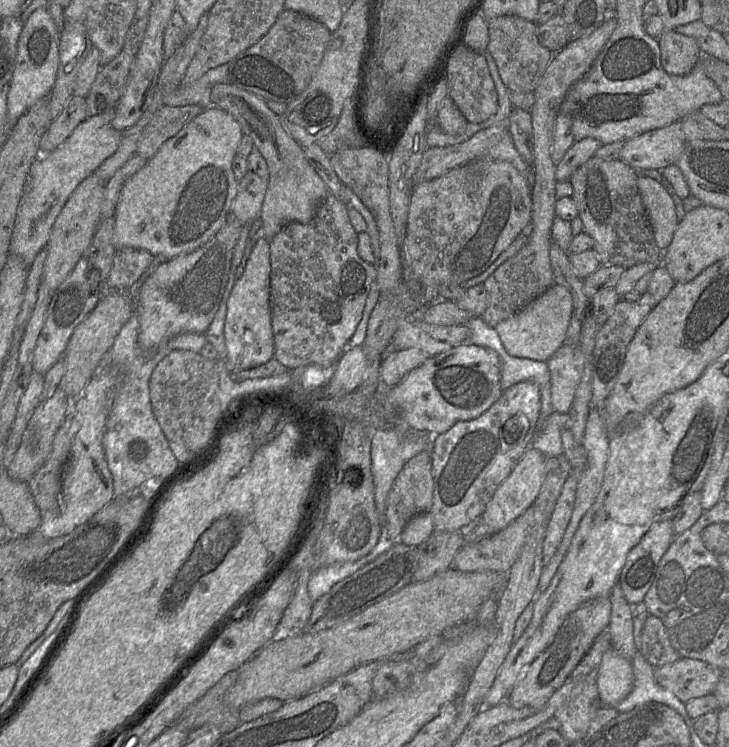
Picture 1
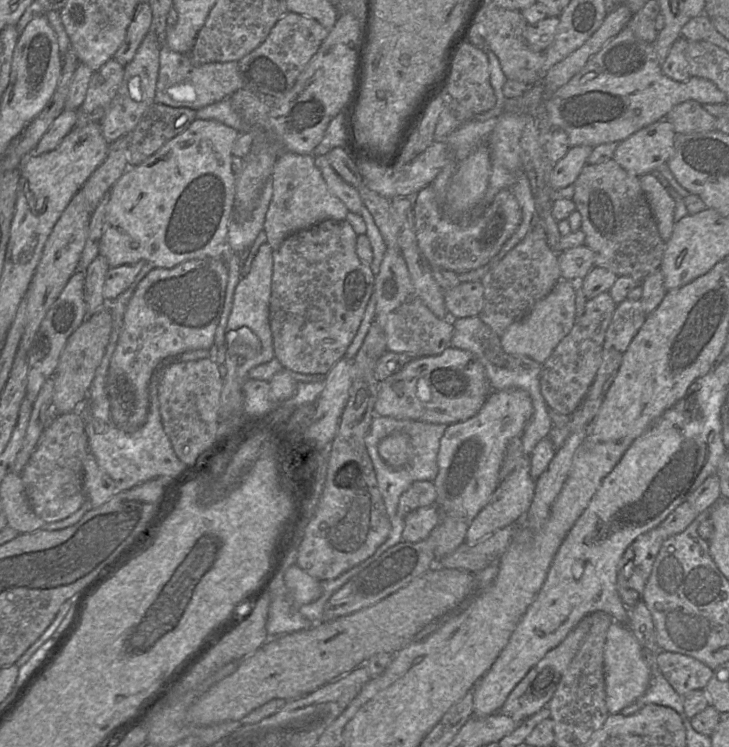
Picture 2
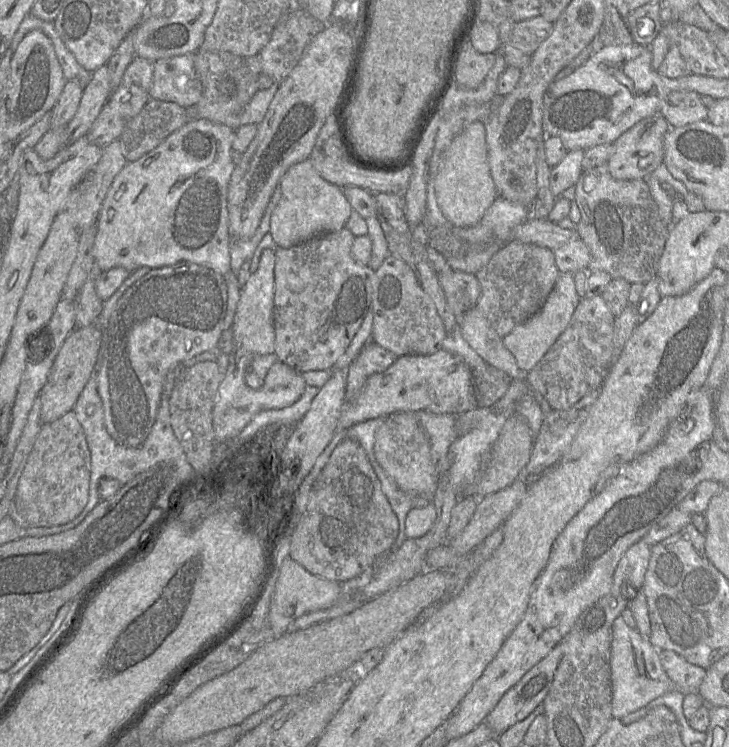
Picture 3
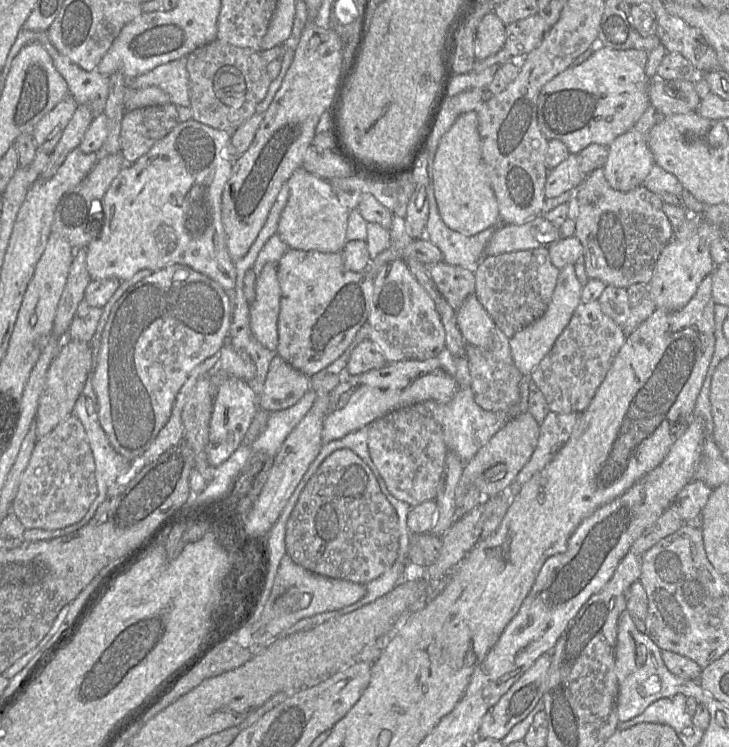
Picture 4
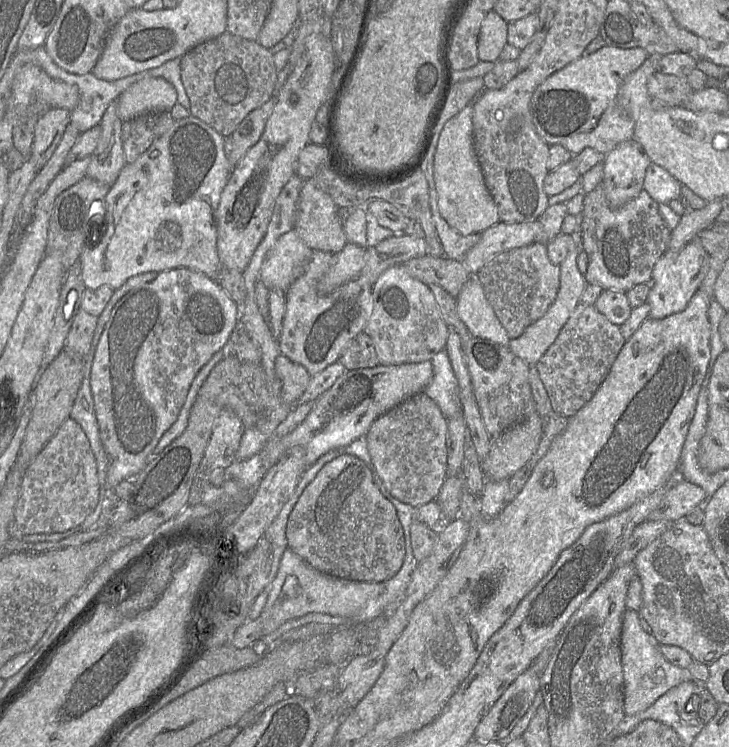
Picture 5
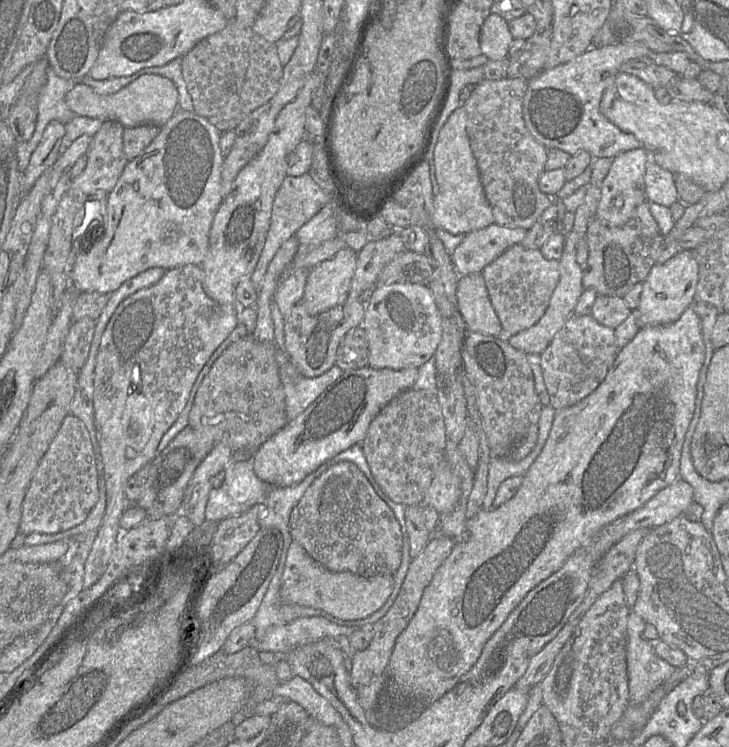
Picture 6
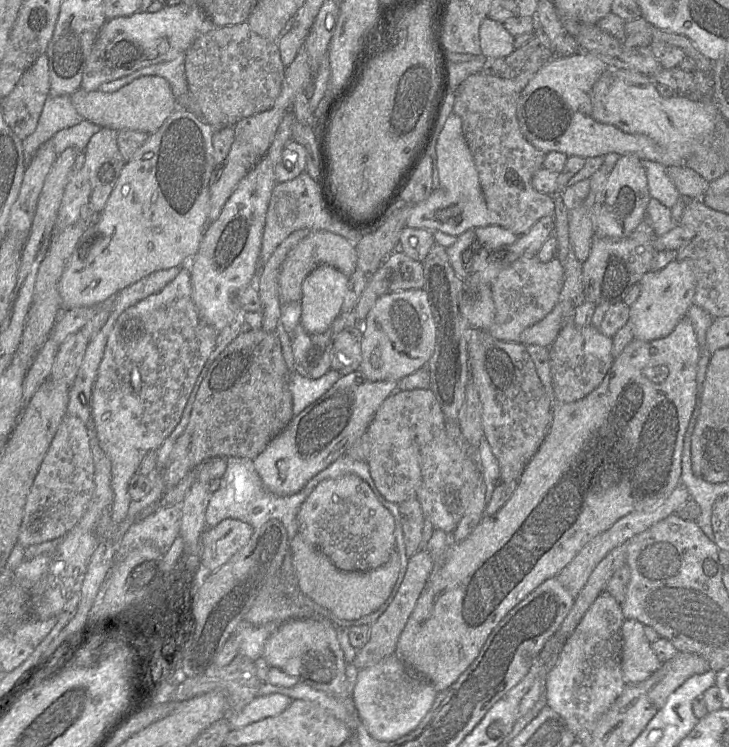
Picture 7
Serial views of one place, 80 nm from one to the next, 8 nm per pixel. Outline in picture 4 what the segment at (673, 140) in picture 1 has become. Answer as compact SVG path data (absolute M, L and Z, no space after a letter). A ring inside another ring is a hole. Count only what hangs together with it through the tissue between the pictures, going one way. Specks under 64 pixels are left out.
M650 105L632 128L619 135L610 144L603 170L606 181L613 189L627 192L643 184L644 179L655 165L652 152L648 145L649 133L664 118L665 116L661 112L653 105Z

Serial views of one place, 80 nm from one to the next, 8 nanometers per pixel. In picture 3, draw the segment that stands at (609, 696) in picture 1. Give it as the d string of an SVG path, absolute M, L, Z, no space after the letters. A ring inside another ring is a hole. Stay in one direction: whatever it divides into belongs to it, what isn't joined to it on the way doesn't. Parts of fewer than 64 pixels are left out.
M621 615L612 624L610 652L610 675L612 686L612 716L621 719L639 710L659 696L677 690L666 674L659 658L659 651L636 629L629 627Z

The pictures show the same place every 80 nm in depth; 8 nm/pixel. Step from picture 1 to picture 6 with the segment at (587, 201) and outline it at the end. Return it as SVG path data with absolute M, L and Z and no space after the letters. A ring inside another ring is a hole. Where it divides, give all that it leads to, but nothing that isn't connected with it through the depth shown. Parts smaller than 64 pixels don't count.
M645 200L639 204L629 220L619 227L609 226L597 217L592 218L585 235L588 259L582 267L584 289L593 289L598 295L623 297L635 284L644 281L656 264L664 240L650 213L649 203Z

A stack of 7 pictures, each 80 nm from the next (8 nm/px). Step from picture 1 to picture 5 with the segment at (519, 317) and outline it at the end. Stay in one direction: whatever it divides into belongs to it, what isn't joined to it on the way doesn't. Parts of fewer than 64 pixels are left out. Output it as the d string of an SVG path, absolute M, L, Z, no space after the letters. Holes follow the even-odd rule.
M579 216L577 219L576 229L571 234L571 236L574 239L573 248L569 251L564 261L560 264L560 285L554 302L550 305L546 313L540 319L538 319L533 324L531 324L529 327L527 327L525 331L518 338L510 339L509 342L508 347L512 351L512 353L517 357L519 357L520 359L522 359L529 366L536 365L537 362L544 355L544 353L548 350L548 348L554 343L561 329L564 327L567 320L578 306L580 297L582 296L586 286L588 285L585 281L585 276L581 274L581 272L577 267L577 257L579 252L582 250L582 235L581 235L581 228L579 224Z

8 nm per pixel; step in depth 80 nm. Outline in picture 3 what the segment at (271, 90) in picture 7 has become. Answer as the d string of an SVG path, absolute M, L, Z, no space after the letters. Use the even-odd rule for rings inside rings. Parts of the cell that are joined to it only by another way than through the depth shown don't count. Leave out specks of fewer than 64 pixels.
M196 51L193 54L194 69L202 84L202 95L195 105L199 117L223 124L235 131L241 126L244 108L258 89L258 77L248 67L246 57L226 51Z

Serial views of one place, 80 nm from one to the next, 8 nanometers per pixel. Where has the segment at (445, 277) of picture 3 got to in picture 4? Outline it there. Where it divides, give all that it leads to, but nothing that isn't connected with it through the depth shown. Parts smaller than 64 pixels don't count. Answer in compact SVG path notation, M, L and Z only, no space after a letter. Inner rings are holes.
M444 261L426 266L427 272L452 309L457 311L465 299L475 294L473 270L453 266Z

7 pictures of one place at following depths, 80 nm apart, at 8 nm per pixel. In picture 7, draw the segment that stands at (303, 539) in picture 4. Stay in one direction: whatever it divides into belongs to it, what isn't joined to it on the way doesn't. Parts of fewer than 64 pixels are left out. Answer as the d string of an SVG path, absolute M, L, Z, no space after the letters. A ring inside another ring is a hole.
M354 474L321 481L301 505L298 533L316 546L340 570L366 572L386 564L395 550L395 519L377 499L369 484Z

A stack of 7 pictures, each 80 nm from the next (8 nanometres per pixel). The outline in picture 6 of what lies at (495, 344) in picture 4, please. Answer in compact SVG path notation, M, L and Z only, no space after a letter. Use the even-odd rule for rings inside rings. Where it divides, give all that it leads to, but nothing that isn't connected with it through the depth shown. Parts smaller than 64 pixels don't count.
M481 272L460 276L457 307L467 330L498 337L501 323L491 304Z

